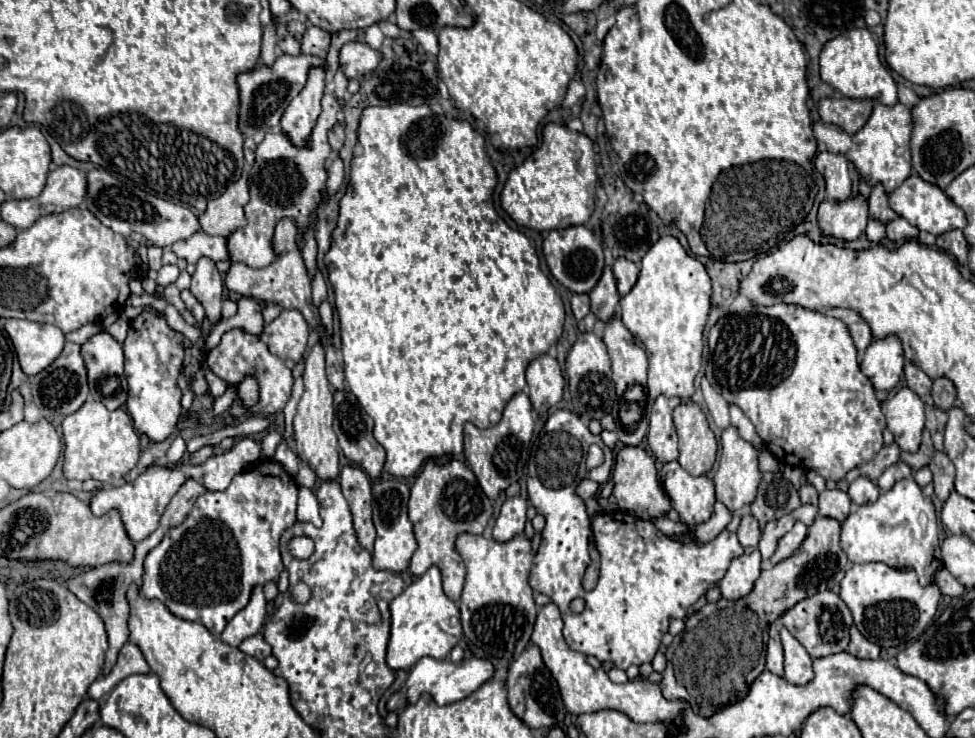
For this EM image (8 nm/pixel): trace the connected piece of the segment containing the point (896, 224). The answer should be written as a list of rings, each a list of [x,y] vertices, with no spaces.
[[[896,217],[894,221],[890,221],[886,225],[886,237],[890,241],[906,241],[906,239],[916,239],[918,237],[918,229],[914,225],[910,225],[904,217]]]

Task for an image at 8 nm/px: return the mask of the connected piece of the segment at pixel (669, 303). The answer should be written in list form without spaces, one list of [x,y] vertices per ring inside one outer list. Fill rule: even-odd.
[[[672,235],[660,237],[642,257],[636,285],[620,299],[622,323],[648,355],[648,403],[658,395],[690,399],[702,359],[702,331],[710,311],[710,277]]]

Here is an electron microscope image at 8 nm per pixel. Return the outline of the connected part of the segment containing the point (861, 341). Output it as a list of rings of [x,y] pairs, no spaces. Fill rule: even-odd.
[[[828,309],[828,311],[824,311],[824,313],[830,315],[830,317],[838,317],[838,319],[842,319],[842,321],[848,325],[850,335],[852,335],[852,339],[854,339],[854,345],[856,345],[856,349],[858,349],[860,353],[870,345],[870,341],[872,341],[872,331],[870,331],[868,323],[860,317],[858,311],[854,311],[854,309]]]

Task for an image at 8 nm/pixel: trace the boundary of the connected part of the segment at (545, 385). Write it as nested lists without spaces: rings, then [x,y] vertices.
[[[548,353],[536,357],[526,369],[526,383],[532,407],[542,415],[562,399],[564,377],[558,361]]]

